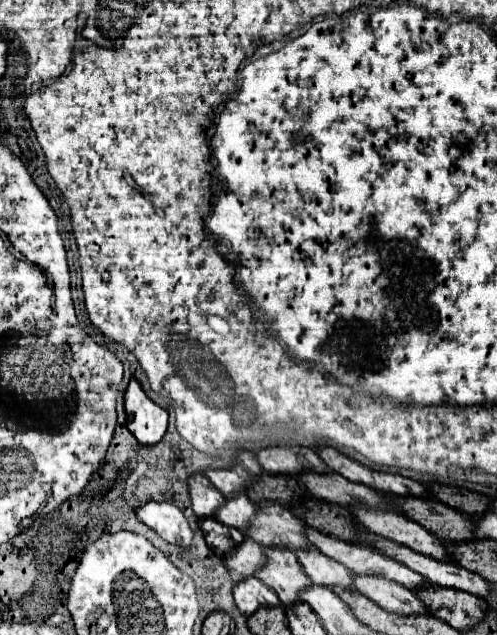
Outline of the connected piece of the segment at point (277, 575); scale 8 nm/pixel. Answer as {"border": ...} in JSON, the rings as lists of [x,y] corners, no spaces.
{"border":[[[265,549],[265,553],[267,565],[257,571],[255,577],[275,589],[283,605],[295,605],[301,601],[299,593],[311,587],[311,579],[303,573],[303,565],[299,565],[297,555],[287,549]]]}

